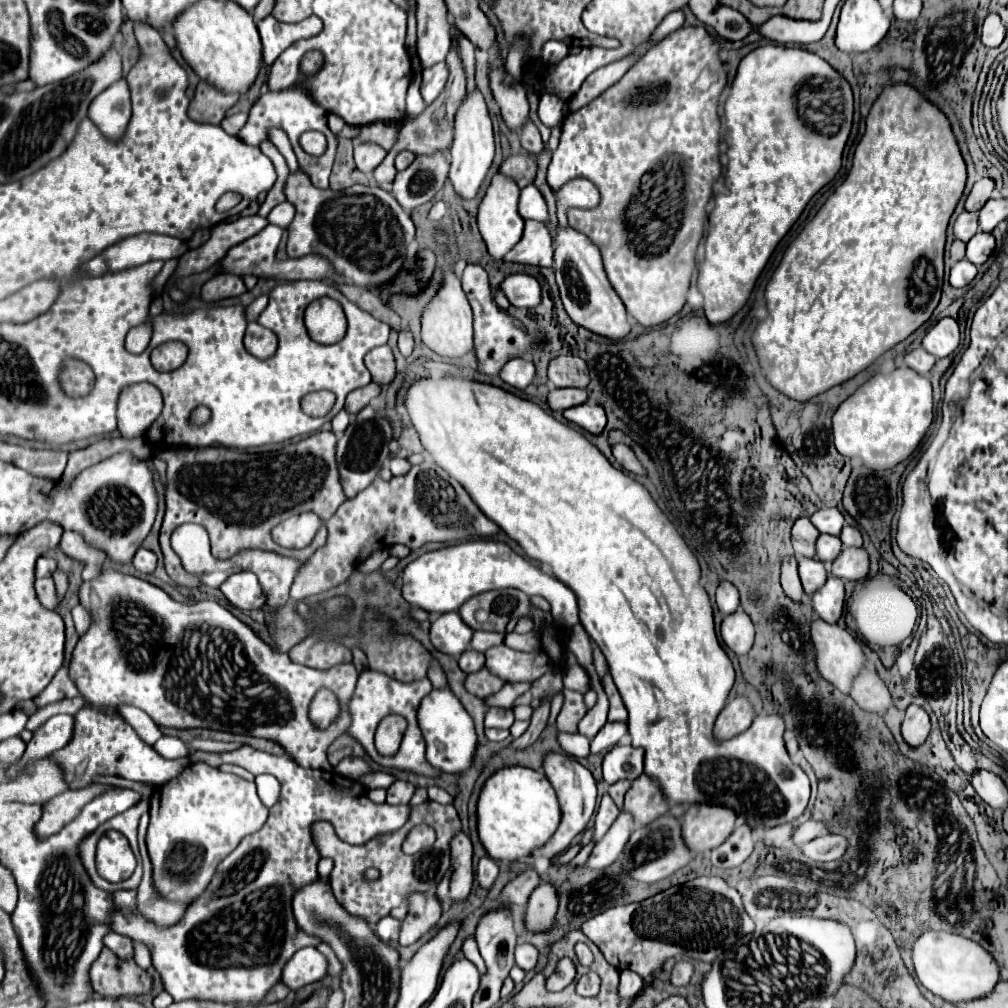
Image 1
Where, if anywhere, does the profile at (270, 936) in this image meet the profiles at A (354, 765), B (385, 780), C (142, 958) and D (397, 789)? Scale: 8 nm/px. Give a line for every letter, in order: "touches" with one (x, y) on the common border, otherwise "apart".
A: touches (345, 775)
B: touches (362, 784)
C: touches (148, 946)
D: touches (396, 804)

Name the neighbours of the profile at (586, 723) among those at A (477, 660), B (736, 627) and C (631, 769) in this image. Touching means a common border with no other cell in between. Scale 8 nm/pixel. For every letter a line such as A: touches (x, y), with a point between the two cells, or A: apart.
A: apart
B: apart
C: apart

